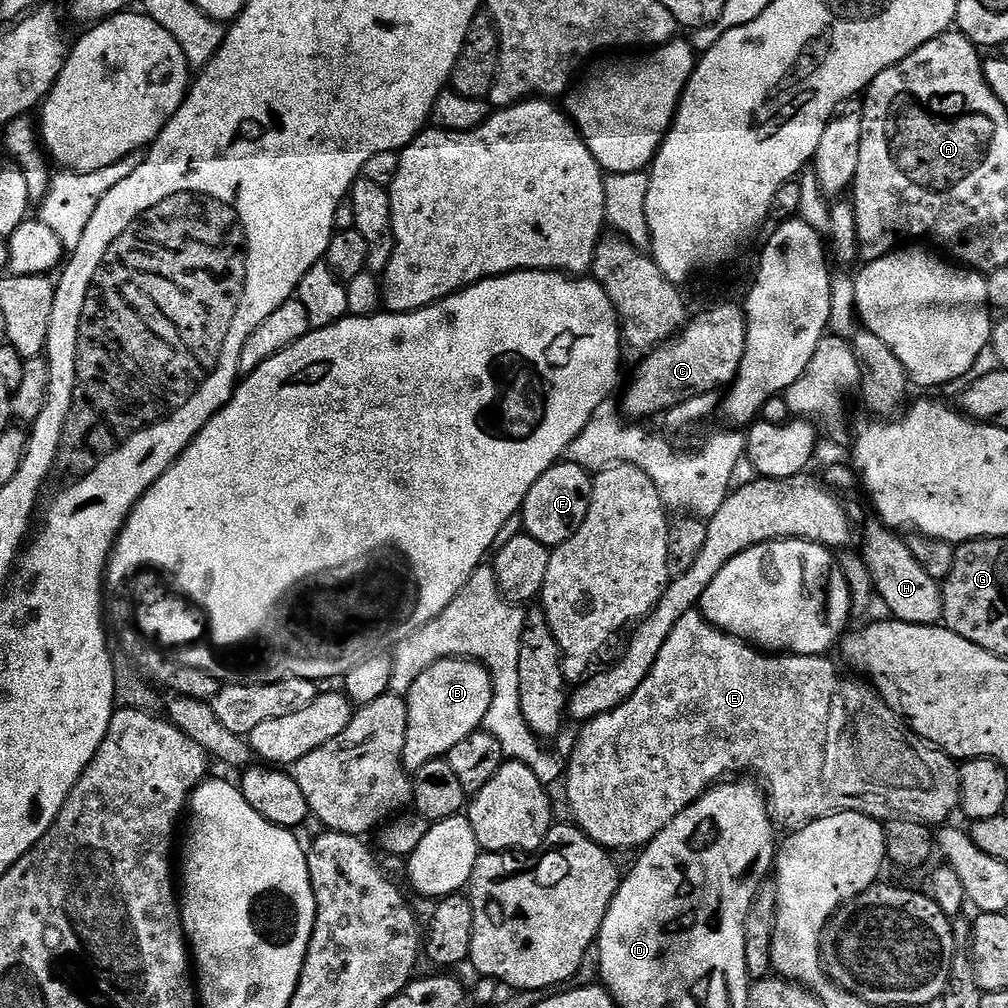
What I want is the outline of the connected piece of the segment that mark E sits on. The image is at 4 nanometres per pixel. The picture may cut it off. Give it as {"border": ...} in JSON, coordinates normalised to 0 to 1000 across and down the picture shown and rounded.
{"border":[[[688,605],[680,609],[673,621],[665,625],[665,633],[661,633],[661,641],[657,641],[657,649],[653,653],[641,677],[621,692],[621,696],[614,698],[596,710],[590,710],[578,719],[575,731],[571,734],[571,742],[566,743],[565,753],[562,763],[562,779],[563,778],[563,798],[567,801],[566,813],[572,821],[598,841],[638,842],[639,838],[649,832],[655,824],[677,804],[681,804],[697,786],[702,785],[707,778],[725,771],[727,768],[746,768],[751,766],[753,773],[760,779],[760,793],[764,809],[771,818],[778,823],[797,821],[806,813],[816,810],[823,810],[827,806],[854,806],[857,810],[867,810],[874,815],[884,814],[886,812],[900,812],[922,819],[933,819],[944,805],[952,802],[952,775],[954,766],[950,763],[949,755],[934,746],[932,742],[914,734],[900,717],[878,695],[864,678],[856,679],[845,671],[833,667],[827,656],[816,651],[787,651],[785,649],[759,649],[745,639],[731,635],[729,631],[709,623],[704,616],[699,615],[693,606]]]}

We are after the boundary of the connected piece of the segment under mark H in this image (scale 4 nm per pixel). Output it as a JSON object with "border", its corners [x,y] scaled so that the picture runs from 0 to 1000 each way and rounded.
{"border":[[[880,523],[865,524],[857,534],[857,561],[865,570],[868,590],[882,603],[884,610],[904,619],[928,619],[937,610],[937,592],[934,580],[912,560],[898,537]]]}

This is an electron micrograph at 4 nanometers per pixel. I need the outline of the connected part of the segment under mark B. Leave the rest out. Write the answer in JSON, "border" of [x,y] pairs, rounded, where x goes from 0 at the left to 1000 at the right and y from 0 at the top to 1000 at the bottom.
{"border":[[[437,655],[431,661],[427,661],[420,669],[415,669],[415,673],[411,677],[411,681],[407,681],[404,691],[405,695],[405,711],[403,712],[403,740],[401,741],[401,760],[406,767],[412,768],[416,762],[423,760],[423,756],[428,754],[436,754],[443,751],[446,744],[450,744],[450,740],[454,740],[454,736],[458,736],[458,732],[462,732],[466,728],[477,725],[480,713],[482,712],[482,704],[486,704],[486,696],[488,695],[488,671],[484,664],[478,659],[472,658],[471,655]]]}

